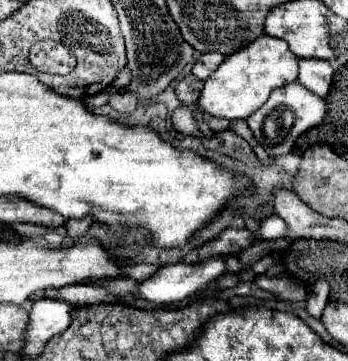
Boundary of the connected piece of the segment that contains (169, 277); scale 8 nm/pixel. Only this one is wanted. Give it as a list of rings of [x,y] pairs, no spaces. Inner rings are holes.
[[[224,257],[208,259],[200,267],[186,267],[184,263],[166,265],[152,277],[136,285],[136,297],[156,304],[171,304],[182,301],[196,293],[196,287],[206,287],[212,279],[224,273]]]

